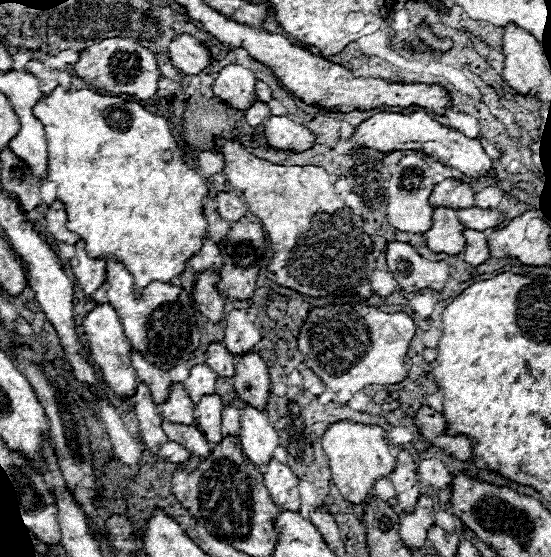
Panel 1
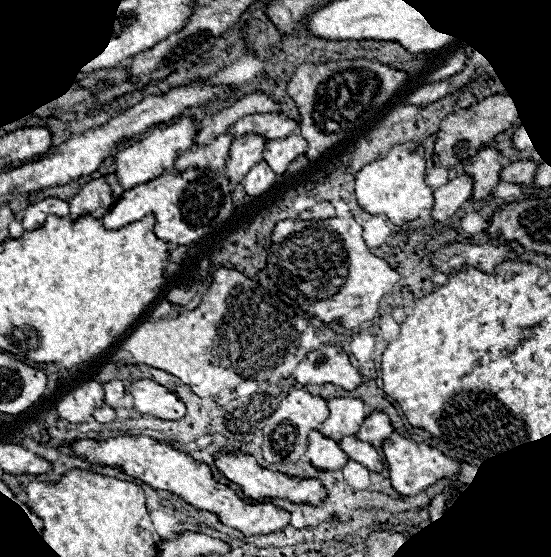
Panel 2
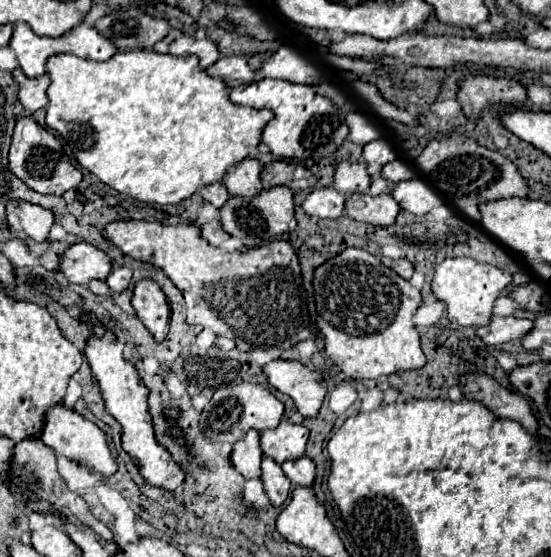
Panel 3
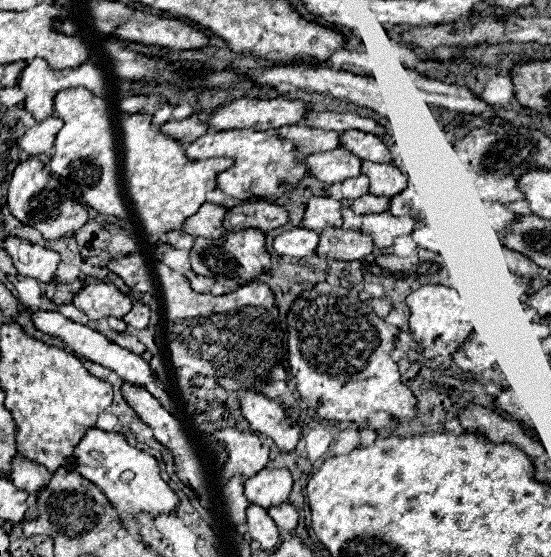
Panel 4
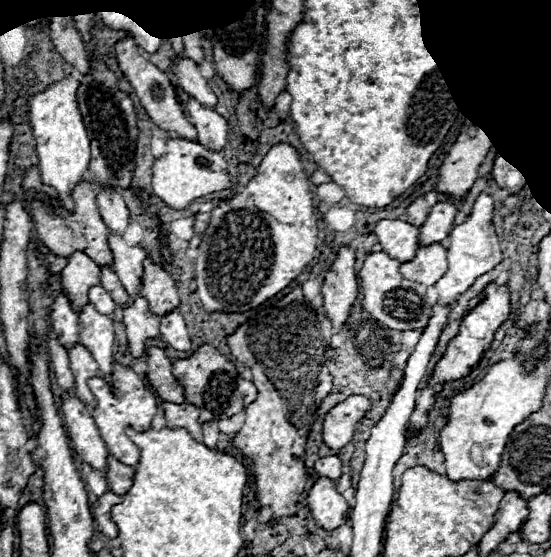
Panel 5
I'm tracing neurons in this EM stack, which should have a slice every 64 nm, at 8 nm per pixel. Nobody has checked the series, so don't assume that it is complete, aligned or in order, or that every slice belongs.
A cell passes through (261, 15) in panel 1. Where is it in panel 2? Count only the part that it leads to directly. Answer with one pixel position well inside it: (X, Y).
(12, 458)

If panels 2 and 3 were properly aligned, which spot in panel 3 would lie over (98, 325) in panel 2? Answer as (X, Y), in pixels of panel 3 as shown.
(157, 173)

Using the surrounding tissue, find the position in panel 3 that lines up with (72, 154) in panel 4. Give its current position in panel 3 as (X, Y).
(62, 114)

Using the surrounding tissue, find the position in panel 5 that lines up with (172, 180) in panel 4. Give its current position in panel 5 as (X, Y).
(160, 458)

